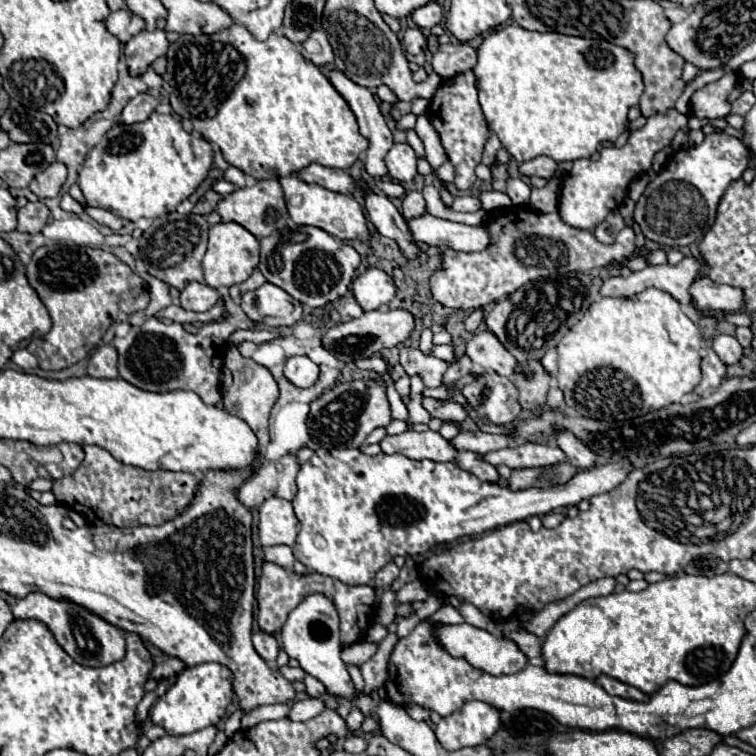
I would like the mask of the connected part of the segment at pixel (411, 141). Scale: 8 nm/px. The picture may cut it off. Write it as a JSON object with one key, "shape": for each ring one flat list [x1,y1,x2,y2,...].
{"shape":[[407,130,407,144,415,150,415,154,419,158,425,158,425,148,423,148,423,142,419,140,419,136,413,132,413,130]]}

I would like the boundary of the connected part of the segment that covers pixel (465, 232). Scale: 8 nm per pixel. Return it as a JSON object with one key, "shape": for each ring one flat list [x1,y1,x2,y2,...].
{"shape":[[431,214,407,220,407,224,417,242,437,248,447,246,457,252,481,252,493,244,487,226,467,226,435,218]]}

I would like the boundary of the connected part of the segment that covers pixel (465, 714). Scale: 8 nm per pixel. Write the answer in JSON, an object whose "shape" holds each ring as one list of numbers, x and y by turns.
{"shape":[[467,702,457,712,441,718,435,734,445,750,461,750,485,744,499,724,499,710,485,702]]}

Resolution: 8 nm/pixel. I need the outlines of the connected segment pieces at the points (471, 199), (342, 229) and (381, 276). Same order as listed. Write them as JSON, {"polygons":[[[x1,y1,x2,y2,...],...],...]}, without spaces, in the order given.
{"polygons":[[[459,196,453,200,453,210,457,212,477,212,481,210,481,200,475,196]],[[287,176,279,178,283,192,285,192,285,204,291,220,295,224,307,224,307,226,317,226,331,236,337,236,339,240,361,240,367,242,371,238,369,228,367,228,367,218,363,214,363,208,359,202,349,196,349,194,339,194,331,192,323,186,313,186,307,182,301,182,297,176]],[[369,268,353,280,353,294,359,306,369,312,377,310,383,304,389,304,395,298,393,278,379,268]]]}

